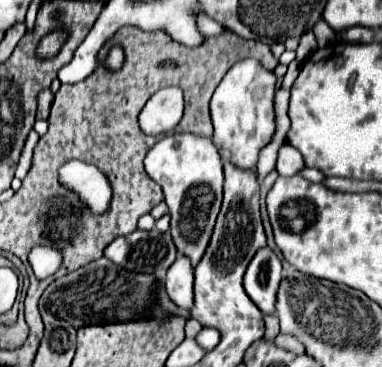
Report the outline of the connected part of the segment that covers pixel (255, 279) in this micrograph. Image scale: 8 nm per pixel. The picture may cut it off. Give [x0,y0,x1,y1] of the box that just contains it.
[243,247,281,313]

